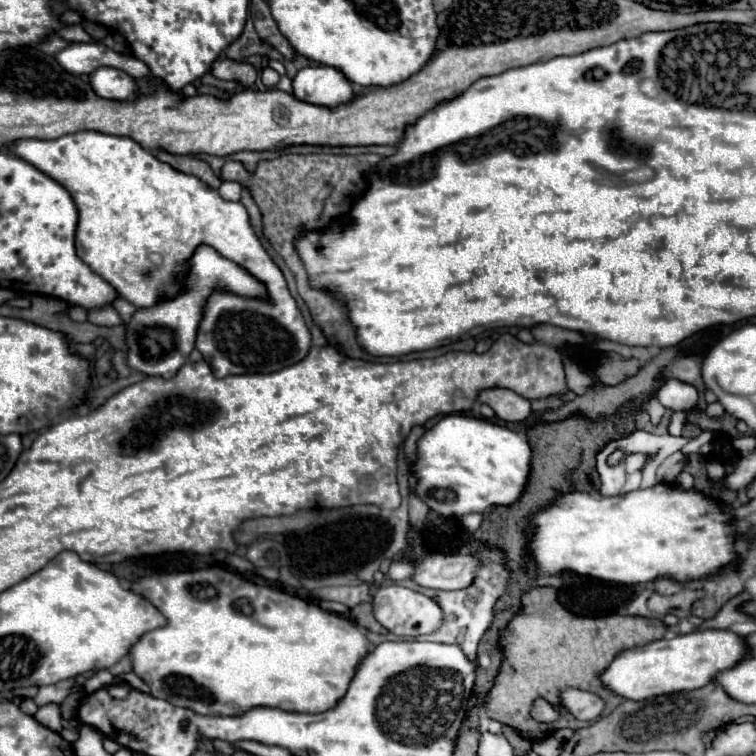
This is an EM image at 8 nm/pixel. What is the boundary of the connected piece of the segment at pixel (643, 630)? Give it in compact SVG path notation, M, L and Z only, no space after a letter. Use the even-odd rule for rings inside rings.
M533 587L523 595L521 603L523 611L513 617L509 629L501 633L505 659L483 709L489 719L513 727L531 743L549 737L549 725L541 725L531 717L533 703L539 697L559 705L561 693L575 687L599 693L603 699L609 699L609 707L621 705L625 699L607 689L599 677L619 653L663 639L667 631L661 619L621 615L587 619L571 615L557 603L553 587Z

